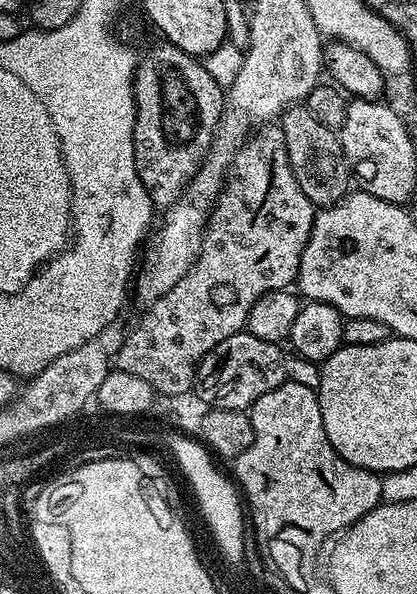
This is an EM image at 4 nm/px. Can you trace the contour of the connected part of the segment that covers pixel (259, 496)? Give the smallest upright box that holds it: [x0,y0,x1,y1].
[234,381,381,541]

